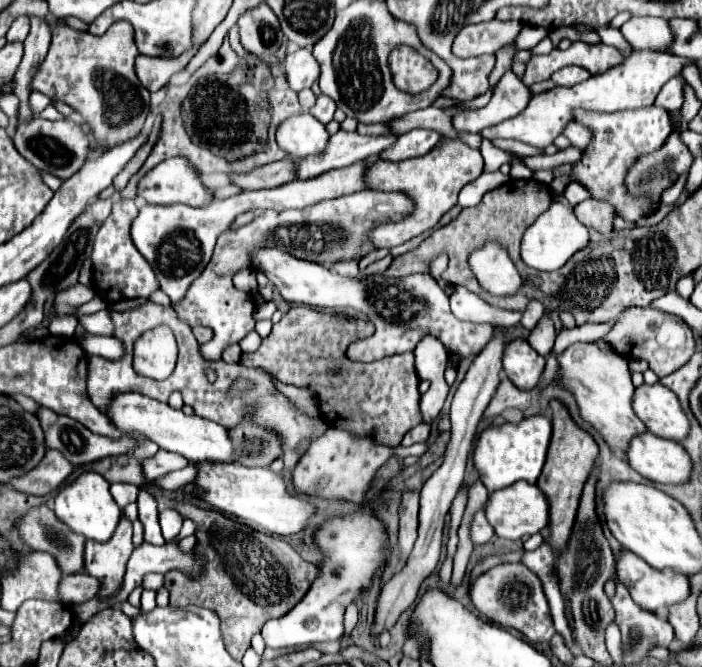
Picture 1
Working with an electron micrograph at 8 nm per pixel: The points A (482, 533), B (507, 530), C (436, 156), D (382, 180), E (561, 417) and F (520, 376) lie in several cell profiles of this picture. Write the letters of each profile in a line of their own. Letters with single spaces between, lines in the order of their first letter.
A
B
C D
E
F

